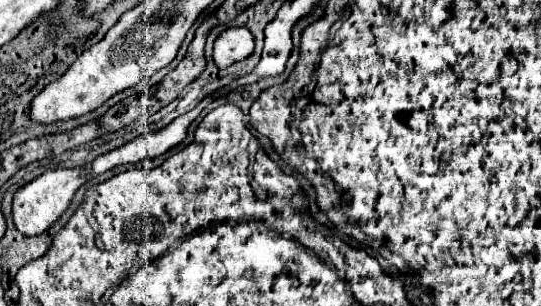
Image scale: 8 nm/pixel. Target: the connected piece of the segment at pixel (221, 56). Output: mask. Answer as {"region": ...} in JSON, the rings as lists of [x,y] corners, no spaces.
{"region":[[[231,27],[225,33],[219,35],[215,41],[213,59],[215,65],[225,69],[237,61],[247,59],[255,51],[255,39],[253,33],[247,27]]]}

